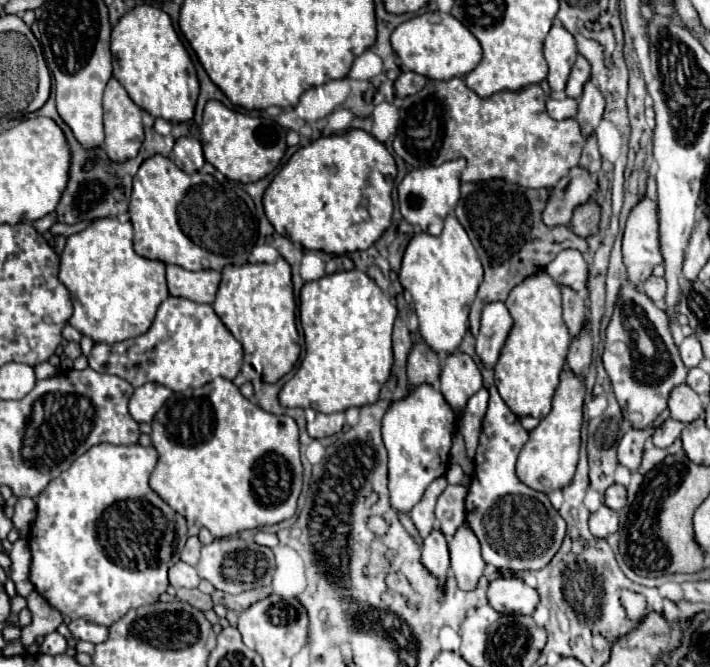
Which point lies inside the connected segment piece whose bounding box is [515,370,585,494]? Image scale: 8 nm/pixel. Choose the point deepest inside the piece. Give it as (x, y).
(548, 461)

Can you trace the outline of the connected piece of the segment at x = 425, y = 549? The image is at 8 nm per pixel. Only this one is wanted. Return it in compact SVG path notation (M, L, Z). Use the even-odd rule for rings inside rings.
M433 530L421 546L421 564L439 580L439 586L443 590L443 584L447 582L449 574L449 550L445 536L439 530Z

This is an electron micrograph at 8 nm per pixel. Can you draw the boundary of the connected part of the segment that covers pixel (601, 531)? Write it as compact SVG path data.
M601 506L589 518L589 530L595 538L607 538L609 534L617 532L617 528L619 528L619 514L607 506Z

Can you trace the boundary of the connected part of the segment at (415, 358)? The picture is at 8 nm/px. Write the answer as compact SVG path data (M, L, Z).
M425 342L415 344L407 360L407 380L411 384L411 390L415 390L421 384L437 386L439 374L441 374L439 356Z

